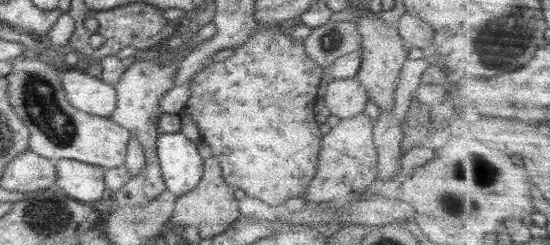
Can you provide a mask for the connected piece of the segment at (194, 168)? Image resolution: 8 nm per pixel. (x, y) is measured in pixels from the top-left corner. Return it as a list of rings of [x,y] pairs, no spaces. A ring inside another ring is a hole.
[[[160,133],[157,143],[158,163],[166,188],[177,197],[190,192],[203,176],[203,159],[196,145],[181,133]]]

